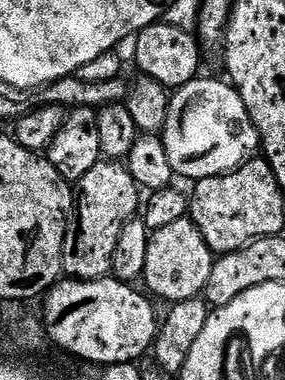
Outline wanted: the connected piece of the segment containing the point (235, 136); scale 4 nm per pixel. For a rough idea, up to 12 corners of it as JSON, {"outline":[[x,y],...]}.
{"outline":[[232,83],[169,101],[174,173],[190,182],[256,157],[261,135]]}

